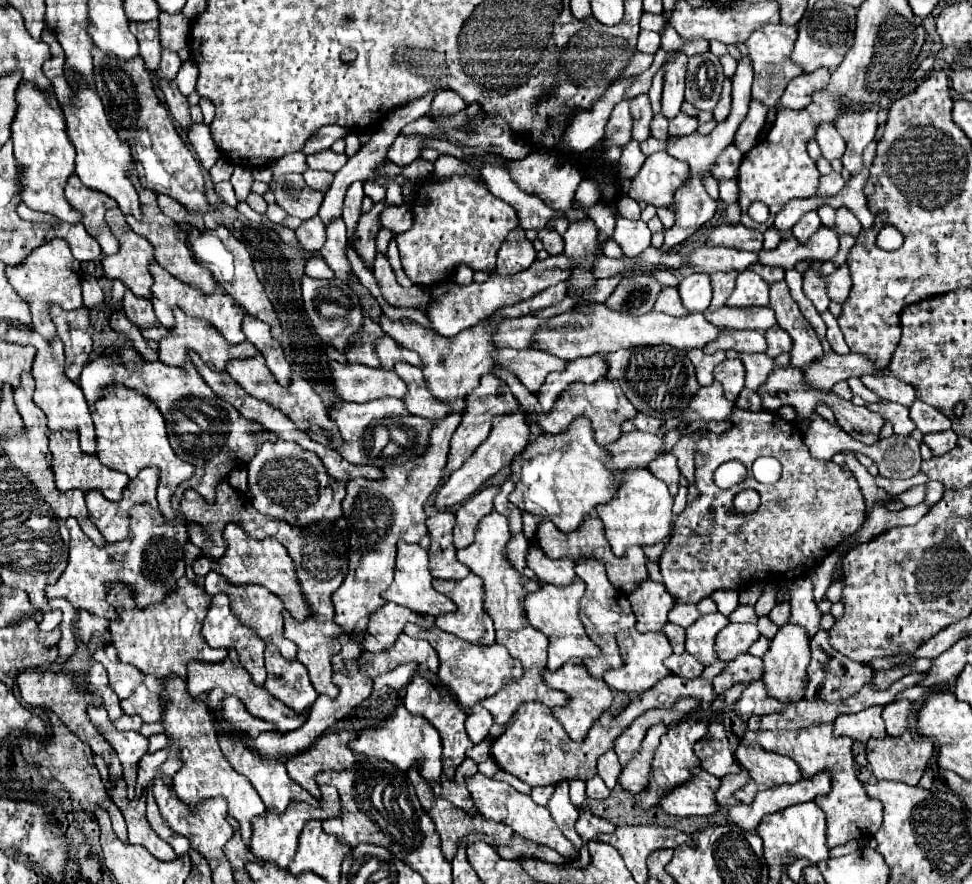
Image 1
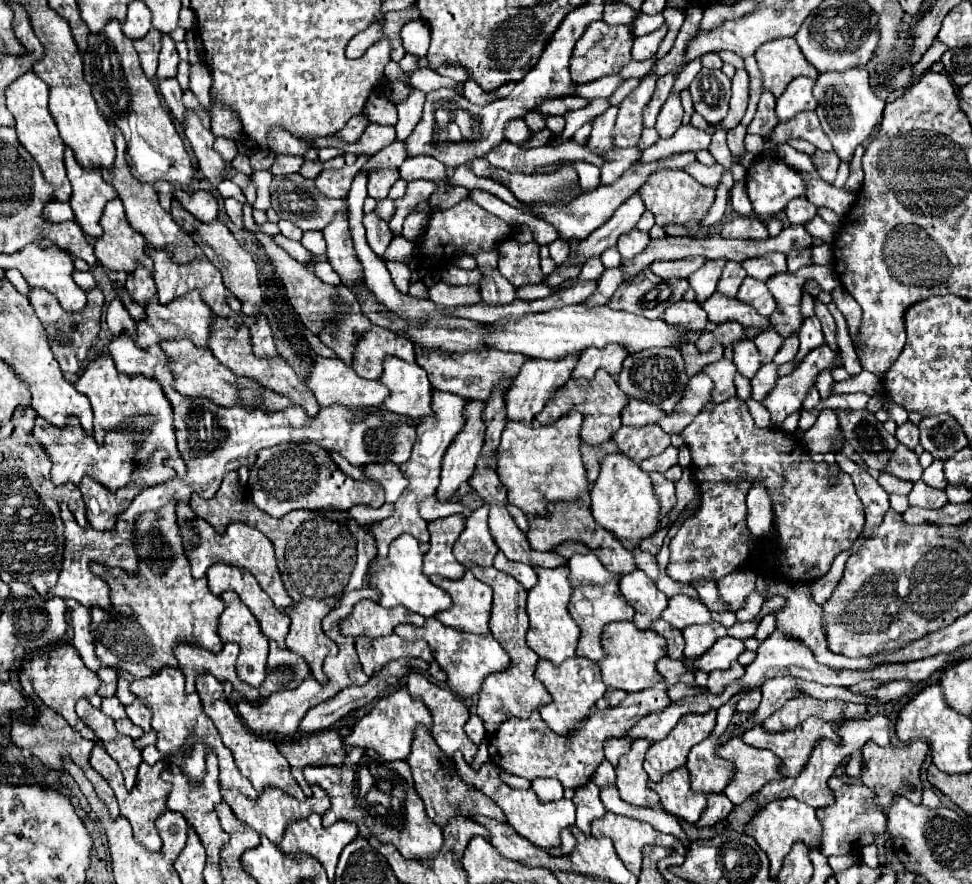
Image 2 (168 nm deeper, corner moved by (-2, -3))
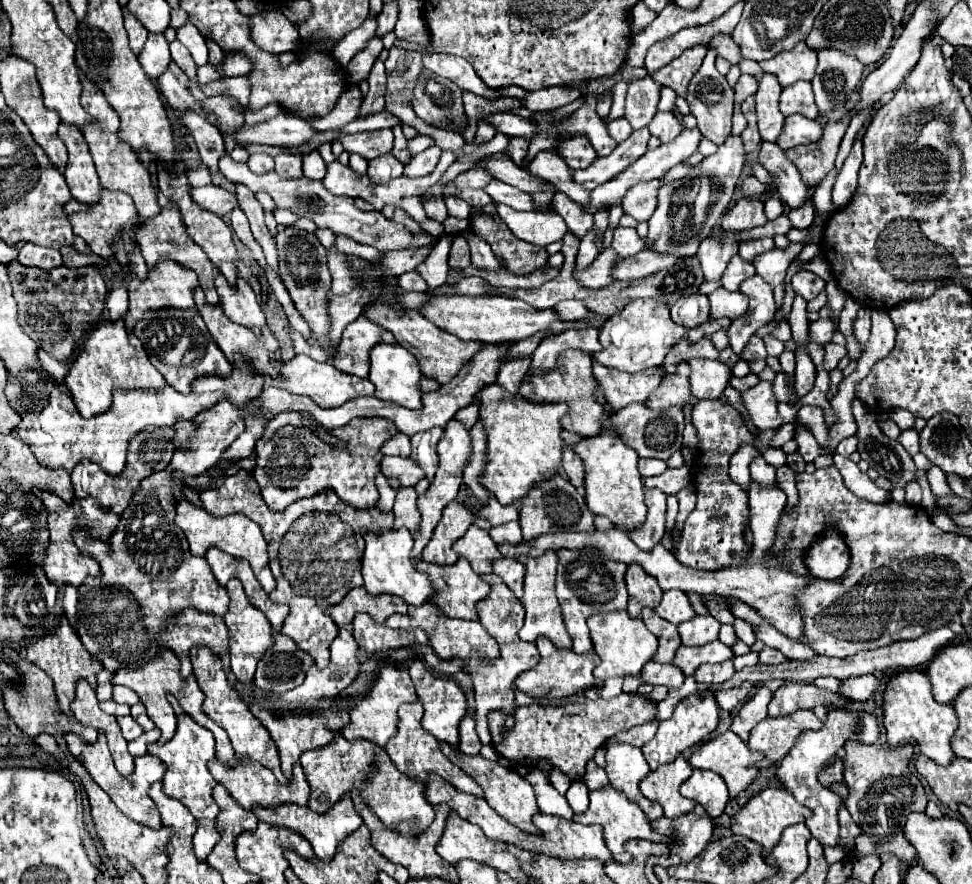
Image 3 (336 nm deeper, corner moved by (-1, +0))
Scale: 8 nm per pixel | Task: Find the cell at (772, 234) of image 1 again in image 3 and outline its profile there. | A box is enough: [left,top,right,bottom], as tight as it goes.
[765,197,783,221]

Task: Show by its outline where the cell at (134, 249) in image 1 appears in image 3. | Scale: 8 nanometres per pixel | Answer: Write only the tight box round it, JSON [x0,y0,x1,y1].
[69,189,139,257]

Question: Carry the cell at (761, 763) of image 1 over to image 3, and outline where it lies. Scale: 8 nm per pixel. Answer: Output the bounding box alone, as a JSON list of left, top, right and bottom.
[689,731,763,797]

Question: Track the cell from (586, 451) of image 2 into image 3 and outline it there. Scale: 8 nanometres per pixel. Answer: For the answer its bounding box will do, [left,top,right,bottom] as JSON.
[563,443,585,487]

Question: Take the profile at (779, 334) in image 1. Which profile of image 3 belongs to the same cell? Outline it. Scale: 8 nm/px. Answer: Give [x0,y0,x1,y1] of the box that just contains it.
[741,335,767,373]

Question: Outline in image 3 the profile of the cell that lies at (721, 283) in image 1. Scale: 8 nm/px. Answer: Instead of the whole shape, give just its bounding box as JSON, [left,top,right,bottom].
[721,255,755,291]

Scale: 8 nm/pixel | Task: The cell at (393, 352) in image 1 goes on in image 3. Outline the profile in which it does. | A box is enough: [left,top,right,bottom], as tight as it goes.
[331,315,397,377]

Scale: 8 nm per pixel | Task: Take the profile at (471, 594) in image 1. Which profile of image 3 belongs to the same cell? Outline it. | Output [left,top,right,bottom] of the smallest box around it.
[417,559,489,621]

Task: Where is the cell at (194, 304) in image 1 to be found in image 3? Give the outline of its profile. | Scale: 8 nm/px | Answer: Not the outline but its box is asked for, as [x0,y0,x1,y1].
[137,203,219,305]

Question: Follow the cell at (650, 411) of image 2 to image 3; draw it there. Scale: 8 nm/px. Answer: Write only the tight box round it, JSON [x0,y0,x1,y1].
[593,363,661,413]

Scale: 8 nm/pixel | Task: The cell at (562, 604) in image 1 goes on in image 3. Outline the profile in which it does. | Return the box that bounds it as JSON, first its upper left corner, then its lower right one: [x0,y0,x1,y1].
[517,553,573,649]

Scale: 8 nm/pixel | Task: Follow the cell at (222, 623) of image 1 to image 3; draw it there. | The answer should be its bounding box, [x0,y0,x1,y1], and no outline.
[223,579,273,683]

